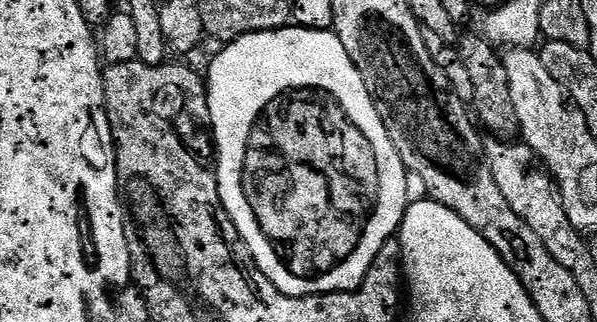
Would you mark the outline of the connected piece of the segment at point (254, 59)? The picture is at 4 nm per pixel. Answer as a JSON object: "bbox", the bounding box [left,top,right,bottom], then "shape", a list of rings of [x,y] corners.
{"bbox":[206,26,409,296],"shape":[[[299,26],[275,28],[272,32],[251,32],[240,36],[221,48],[224,49],[213,58],[212,65],[206,71],[206,83],[214,137],[216,181],[226,214],[230,214],[262,274],[266,274],[266,278],[270,278],[270,282],[274,282],[282,294],[321,296],[323,292],[353,292],[366,278],[374,258],[378,258],[378,250],[382,250],[385,242],[399,233],[400,223],[409,205],[406,198],[406,176],[409,171],[398,150],[394,150],[394,142],[390,142],[390,134],[378,114],[376,102],[369,94],[366,82],[362,82],[362,74],[358,74],[346,46],[342,46],[332,30]]]}

